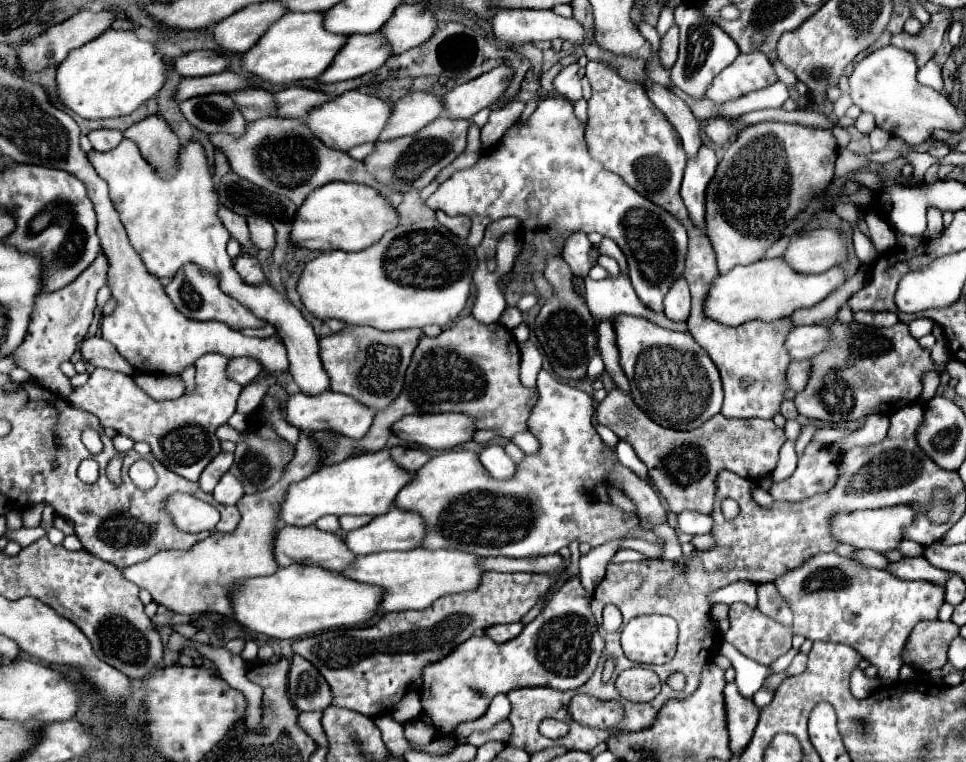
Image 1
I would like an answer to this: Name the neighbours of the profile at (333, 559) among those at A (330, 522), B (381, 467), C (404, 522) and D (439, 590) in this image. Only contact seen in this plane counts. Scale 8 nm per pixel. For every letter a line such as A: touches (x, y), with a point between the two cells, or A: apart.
A: touches (325, 530)
B: touches (297, 526)
C: touches (347, 545)
D: touches (350, 565)

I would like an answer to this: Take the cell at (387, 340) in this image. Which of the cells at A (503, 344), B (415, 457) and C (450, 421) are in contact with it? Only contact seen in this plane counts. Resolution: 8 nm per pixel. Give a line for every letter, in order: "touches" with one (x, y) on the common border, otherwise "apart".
A: touches (404, 376)
B: apart
C: apart

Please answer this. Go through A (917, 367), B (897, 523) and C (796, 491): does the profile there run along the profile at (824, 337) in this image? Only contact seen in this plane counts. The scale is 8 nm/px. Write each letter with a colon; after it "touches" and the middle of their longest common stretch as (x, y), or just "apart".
A: touches (830, 345)
B: apart
C: apart

